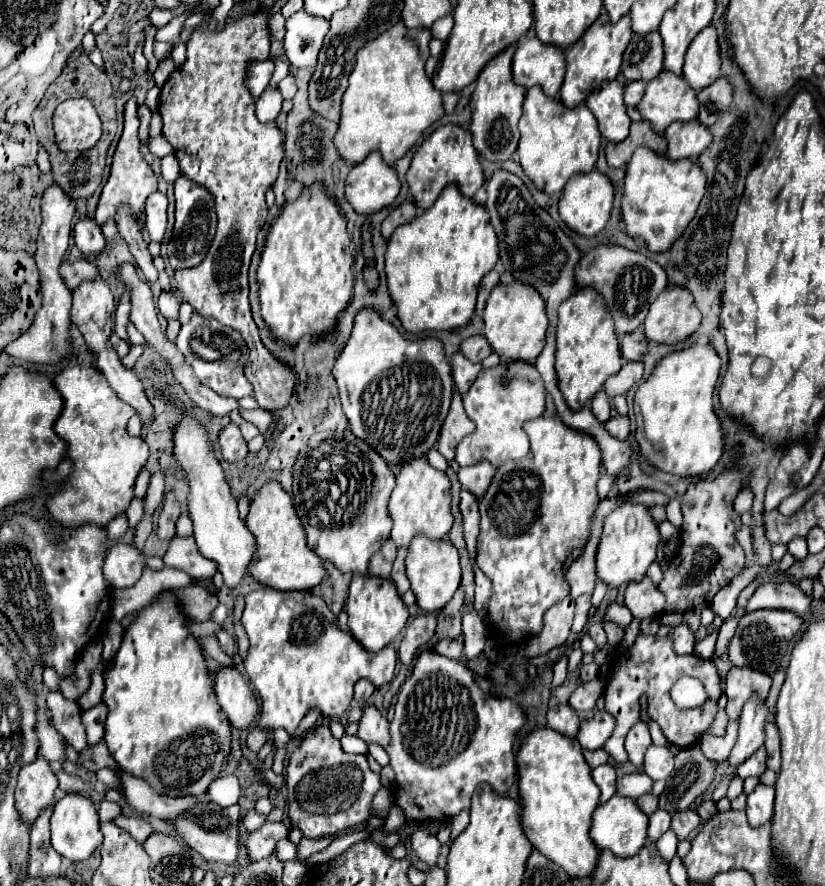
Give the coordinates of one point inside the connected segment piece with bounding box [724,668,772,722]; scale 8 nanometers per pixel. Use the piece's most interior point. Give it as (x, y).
(741, 683)

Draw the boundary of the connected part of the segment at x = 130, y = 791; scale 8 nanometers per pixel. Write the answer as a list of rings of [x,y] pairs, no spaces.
[[[118,772],[124,788],[124,796],[132,808],[136,808],[140,814],[154,816],[160,820],[176,820],[180,814],[188,812],[196,804],[200,804],[198,796],[186,796],[186,798],[170,798],[160,796],[148,784],[140,778],[134,778],[130,774]]]

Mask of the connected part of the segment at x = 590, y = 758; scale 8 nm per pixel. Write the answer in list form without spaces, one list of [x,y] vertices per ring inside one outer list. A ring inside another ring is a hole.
[[[584,750],[584,758],[586,758],[586,762],[590,764],[590,768],[596,768],[596,766],[608,762],[608,754],[606,754],[604,750],[594,750],[594,752]]]

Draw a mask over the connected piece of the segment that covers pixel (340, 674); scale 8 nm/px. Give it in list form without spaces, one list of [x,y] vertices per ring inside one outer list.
[[[258,588],[246,596],[242,626],[250,640],[244,668],[262,700],[260,728],[284,728],[294,736],[298,724],[312,708],[320,708],[322,716],[328,718],[342,716],[352,702],[352,688],[360,678],[368,678],[380,688],[396,674],[396,652],[392,646],[380,652],[364,650],[350,632],[340,630],[326,602],[312,592]]]

